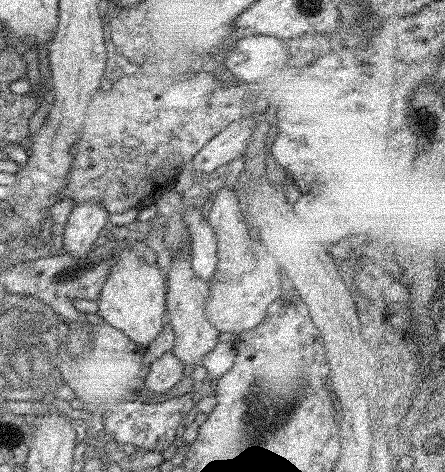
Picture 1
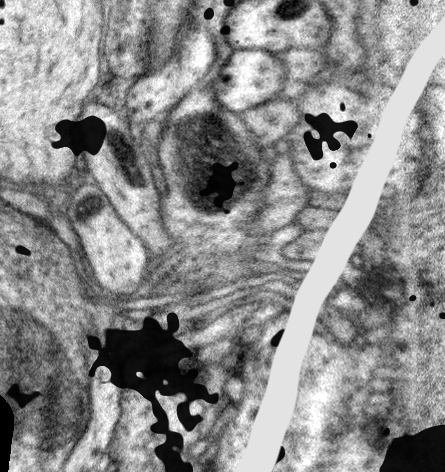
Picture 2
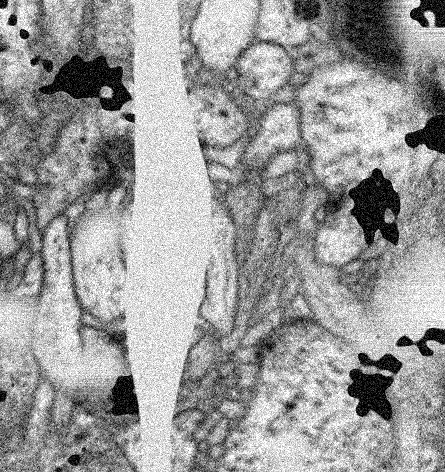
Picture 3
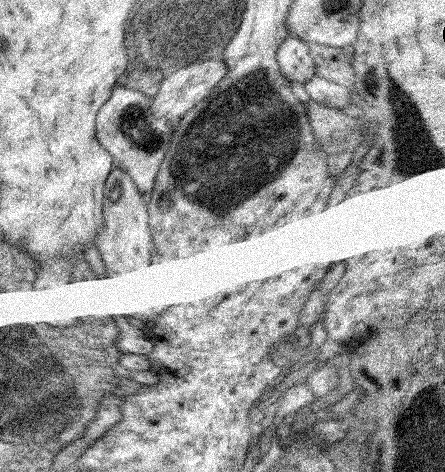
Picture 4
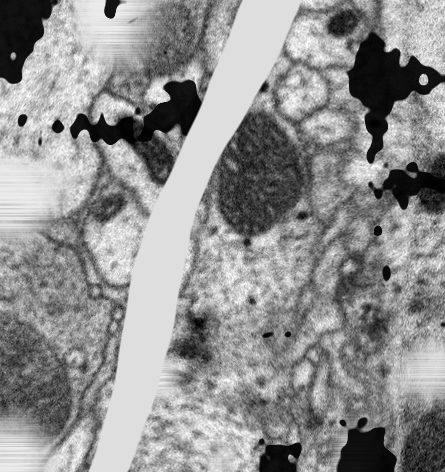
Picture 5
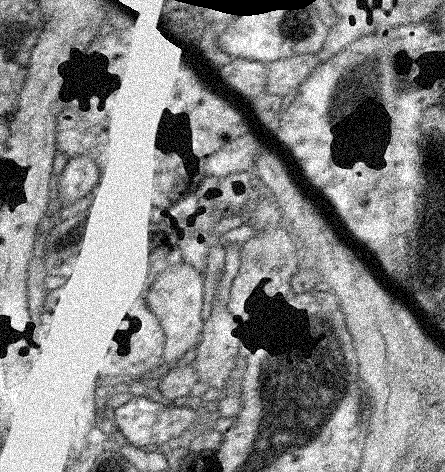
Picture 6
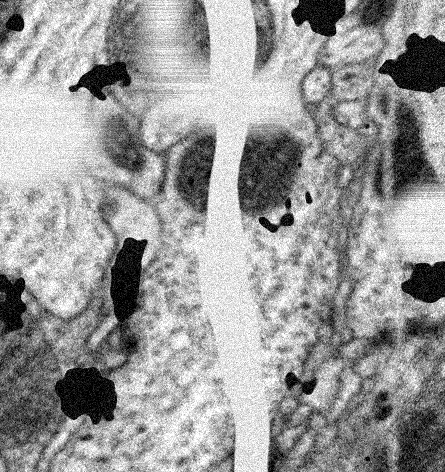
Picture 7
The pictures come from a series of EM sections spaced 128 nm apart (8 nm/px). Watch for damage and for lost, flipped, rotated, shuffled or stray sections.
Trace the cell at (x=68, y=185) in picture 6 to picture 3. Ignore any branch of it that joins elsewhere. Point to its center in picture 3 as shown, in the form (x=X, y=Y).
(x=58, y=346)

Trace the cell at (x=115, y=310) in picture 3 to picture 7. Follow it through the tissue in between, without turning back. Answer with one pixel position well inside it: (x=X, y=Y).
(x=135, y=224)

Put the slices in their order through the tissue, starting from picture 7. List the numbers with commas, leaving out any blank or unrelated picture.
7, 4, 5, 2, 3, 1, 6

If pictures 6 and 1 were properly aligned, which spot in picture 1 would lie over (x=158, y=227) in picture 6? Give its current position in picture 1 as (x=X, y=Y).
(x=119, y=239)

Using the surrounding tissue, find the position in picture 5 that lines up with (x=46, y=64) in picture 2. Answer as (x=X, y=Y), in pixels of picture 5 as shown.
(x=56, y=45)

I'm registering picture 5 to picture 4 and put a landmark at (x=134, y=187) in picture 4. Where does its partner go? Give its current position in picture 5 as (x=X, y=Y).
(x=144, y=194)

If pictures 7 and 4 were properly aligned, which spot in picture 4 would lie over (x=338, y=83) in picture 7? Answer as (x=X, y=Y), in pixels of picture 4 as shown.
(x=321, y=63)

